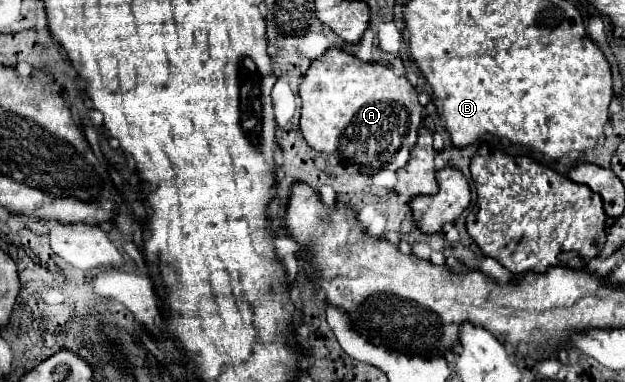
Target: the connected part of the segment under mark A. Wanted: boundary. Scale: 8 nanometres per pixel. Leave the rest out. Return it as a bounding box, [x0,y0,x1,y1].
[300,47,424,171]

